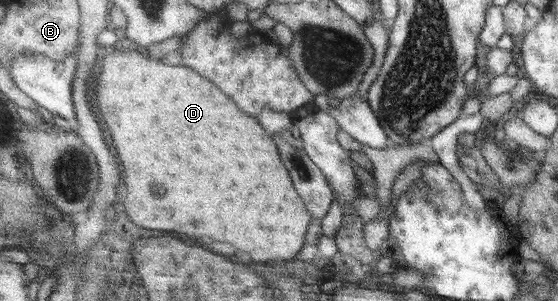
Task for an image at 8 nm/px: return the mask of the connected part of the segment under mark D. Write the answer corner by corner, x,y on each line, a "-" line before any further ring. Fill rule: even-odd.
136,50
123,51
122,53
107,53
103,61
99,62
98,78
93,81
93,99
99,103
97,107
101,109
99,115
103,117
102,123
105,123
109,137
119,153
119,159
123,163
123,171
125,171
125,187
127,187
127,211
129,217
145,227
145,229
157,229
157,231
177,231
177,233
187,233
193,237
203,237
209,235
217,241
225,241
225,243
233,243
237,249
251,253
251,260
259,264
272,265
274,260
289,260
290,262
301,253
305,239
307,239
307,231
311,227
313,221
313,213
307,208
305,200
299,195
299,191
293,185
293,179
285,167
285,163
281,161
279,149
275,138
270,134
262,123
259,123
255,116
247,115
245,111
241,111
235,105
234,99
227,95
217,84
205,78
196,69
187,67
175,60
151,57
143,55

